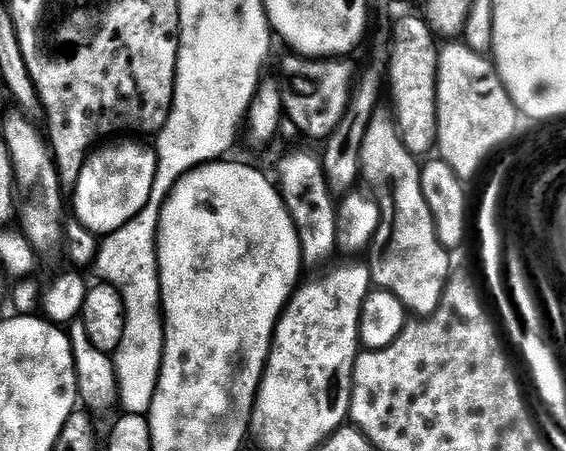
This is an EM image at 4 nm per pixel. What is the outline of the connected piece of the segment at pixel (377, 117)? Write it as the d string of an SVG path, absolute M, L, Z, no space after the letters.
M377 108L372 113L360 148L359 173L372 185L372 190L378 197L379 226L373 235L370 253L372 252L372 281L379 289L388 290L398 300L402 300L405 311L416 316L427 316L436 310L445 285L450 277L448 270L449 251L438 240L436 225L432 219L430 208L426 204L426 196L422 196L420 187L420 167L417 155L410 153L406 144L400 138L400 129L396 127L396 119L391 109Z

